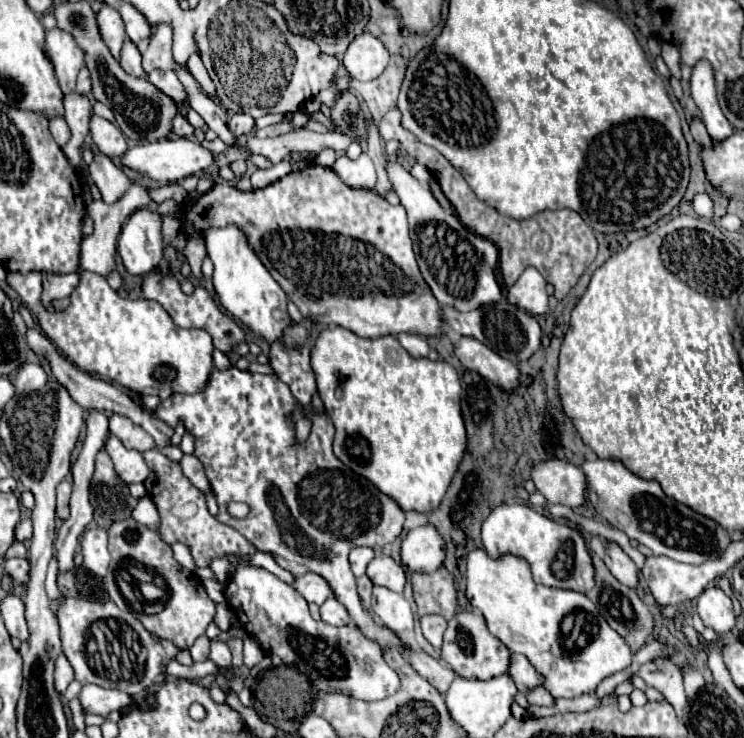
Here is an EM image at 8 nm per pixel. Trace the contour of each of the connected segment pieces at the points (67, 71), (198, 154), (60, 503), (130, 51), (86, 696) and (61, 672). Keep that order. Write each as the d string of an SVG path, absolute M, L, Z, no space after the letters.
M59 27L47 31L47 55L55 67L63 93L75 91L77 73L85 65L83 49L75 45L75 37L71 37L71 33L63 33Z
M177 137L177 139L167 139L167 141L157 141L157 143L147 143L147 145L139 145L139 147L133 147L129 149L123 157L121 157L121 163L131 167L133 171L145 175L145 177L151 177L155 181L159 181L161 185L165 183L173 183L173 181L179 181L187 175L195 175L199 171L205 171L207 167L211 167L215 161L213 161L213 153L203 147L201 143L197 141L191 141L191 139L185 139L185 137Z
M61 481L57 485L57 517L67 519L69 515L69 497L71 497L71 483Z
M125 41L121 49L121 67L135 77L143 77L143 67L141 67L141 53L135 47L133 41Z
M83 685L79 693L79 703L85 713L109 715L111 711L121 711L133 703L133 699L117 689L103 689L99 685Z
M59 655L57 661L55 661L55 691L59 695L65 693L67 685L73 681L73 669L71 669L71 663L67 661L65 655Z

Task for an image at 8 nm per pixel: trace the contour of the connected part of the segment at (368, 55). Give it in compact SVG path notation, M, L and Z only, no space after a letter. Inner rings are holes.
M361 33L355 37L345 51L343 65L353 79L371 81L377 79L389 63L387 47L371 33Z

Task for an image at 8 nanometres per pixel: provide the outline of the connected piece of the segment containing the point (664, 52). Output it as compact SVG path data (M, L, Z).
M663 41L661 45L661 56L670 71L673 72L673 75L680 80L680 53L676 45L667 41Z

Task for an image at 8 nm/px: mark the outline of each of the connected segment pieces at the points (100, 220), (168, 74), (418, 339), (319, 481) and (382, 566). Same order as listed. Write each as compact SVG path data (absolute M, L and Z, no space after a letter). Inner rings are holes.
M131 181L131 189L127 189L127 193L111 205L107 205L105 201L93 201L87 207L87 211L89 211L89 217L93 219L93 223L95 223L95 231L93 231L93 235L85 237L83 243L81 243L81 267L87 269L87 271L93 271L93 273L101 273L103 277L109 271L113 271L115 269L115 245L117 245L117 235L119 235L123 221L127 221L127 217L131 213L149 207L151 201L153 199L149 197L147 187L137 183L137 181Z
M155 69L155 71L149 73L149 81L151 81L157 89L161 89L165 95L169 95L177 105L179 105L181 101L185 101L183 85L179 83L179 79L177 79L177 75L175 75L173 71L159 71L159 69Z
M399 333L397 339L399 339L399 343L401 343L413 357L427 357L429 345L427 345L425 337L415 335L415 333Z
M231 365L229 369L223 369L223 371L213 369L203 391L199 391L195 395L175 393L169 399L163 399L161 405L151 411L151 415L155 419L167 423L169 427L175 427L181 421L185 425L185 431L193 435L195 457L205 467L207 479L209 479L211 489L213 489L217 503L219 503L217 519L223 525L229 525L229 527L237 529L239 533L243 533L243 537L247 537L247 541L251 541L259 551L271 553L275 557L275 561L283 569L291 571L293 575L303 575L307 571L321 575L329 583L337 601L341 605L345 605L353 623L361 629L361 633L367 639L375 641L381 647L381 651L385 651L389 647L403 649L405 643L401 641L401 637L395 631L381 625L379 621L375 621L373 613L365 609L365 605L357 593L357 583L351 573L347 557L349 557L349 551L359 545L377 549L377 547L385 547L385 545L393 543L401 535L405 513L391 497L381 493L365 477L347 469L335 457L333 447L331 447L335 427L333 427L329 415L311 413L309 417L313 421L313 429L305 441L297 441L295 431L293 431L291 423L287 421L287 415L293 409L295 409L295 399L293 399L289 387L283 381L279 381L279 377L275 373L271 373L271 375L249 373L249 371L241 371L235 365ZM231 501L239 501L239 503L249 505L249 515L243 519L231 517L227 513L227 505Z
M375 557L367 567L367 577L381 587L387 587L395 593L403 593L405 571L391 557Z

